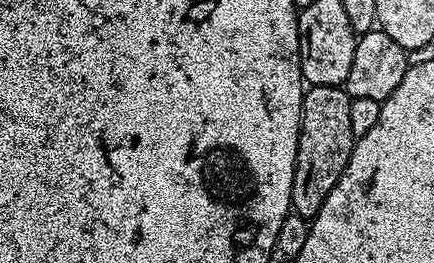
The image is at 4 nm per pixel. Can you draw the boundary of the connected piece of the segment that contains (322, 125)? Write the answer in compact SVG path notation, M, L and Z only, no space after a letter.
M341 86L305 88L302 97L302 124L298 134L298 152L294 166L294 180L290 194L293 214L310 221L320 213L320 205L332 193L336 181L348 165L356 136L352 133L352 120L348 118L351 97Z

